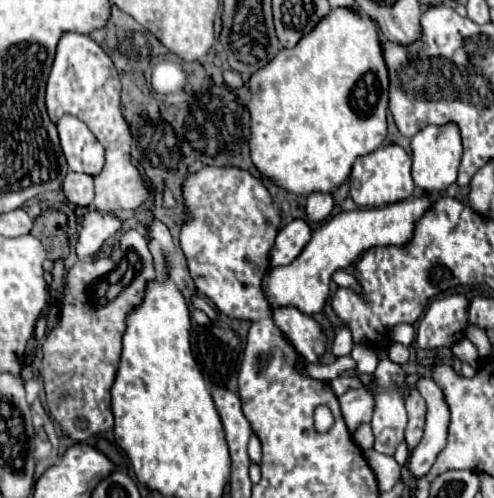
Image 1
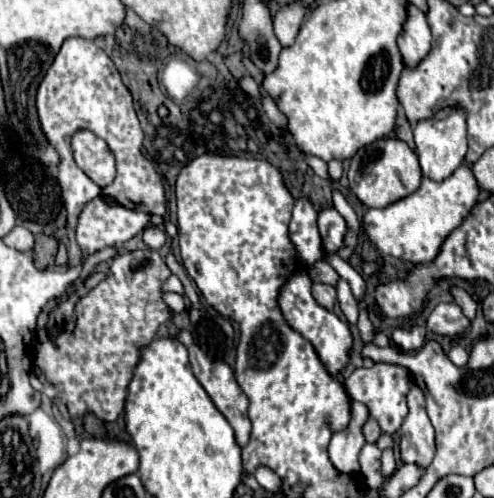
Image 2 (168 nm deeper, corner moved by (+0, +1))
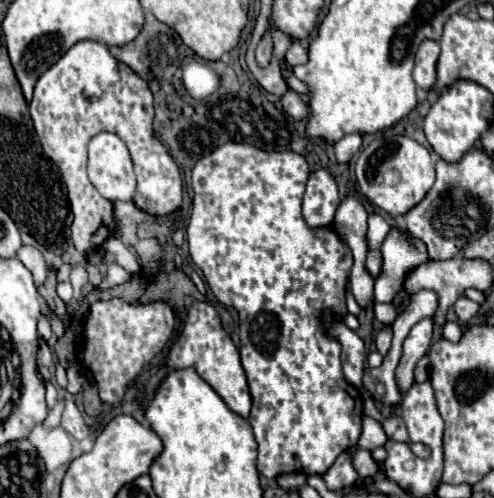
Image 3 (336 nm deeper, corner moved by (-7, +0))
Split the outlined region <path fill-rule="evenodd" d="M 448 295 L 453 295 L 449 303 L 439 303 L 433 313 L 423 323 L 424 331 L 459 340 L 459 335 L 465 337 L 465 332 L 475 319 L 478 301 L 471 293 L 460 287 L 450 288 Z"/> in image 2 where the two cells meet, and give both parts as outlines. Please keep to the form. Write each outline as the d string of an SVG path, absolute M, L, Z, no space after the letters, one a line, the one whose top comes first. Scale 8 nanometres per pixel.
M456 286L450 288L448 295L453 295L453 297L451 297L452 301L461 307L463 314L465 314L470 321L475 319L478 301L473 299L471 293L468 293L465 289Z
M449 300L449 303L439 303L433 313L427 319L427 325L423 323L424 331L437 333L437 335L451 337L459 340L459 335L465 337L465 332L471 326L471 321L463 314L457 303Z

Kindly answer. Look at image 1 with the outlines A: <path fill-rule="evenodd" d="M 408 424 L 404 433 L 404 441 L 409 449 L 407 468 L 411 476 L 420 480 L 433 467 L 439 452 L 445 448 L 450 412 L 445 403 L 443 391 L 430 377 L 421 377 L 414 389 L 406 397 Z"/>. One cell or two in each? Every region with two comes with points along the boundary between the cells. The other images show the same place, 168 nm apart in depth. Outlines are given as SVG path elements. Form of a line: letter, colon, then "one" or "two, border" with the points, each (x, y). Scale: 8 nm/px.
A: two, border (414, 389), (423, 398), (426, 413), (423, 435), (418, 444), (409, 451)

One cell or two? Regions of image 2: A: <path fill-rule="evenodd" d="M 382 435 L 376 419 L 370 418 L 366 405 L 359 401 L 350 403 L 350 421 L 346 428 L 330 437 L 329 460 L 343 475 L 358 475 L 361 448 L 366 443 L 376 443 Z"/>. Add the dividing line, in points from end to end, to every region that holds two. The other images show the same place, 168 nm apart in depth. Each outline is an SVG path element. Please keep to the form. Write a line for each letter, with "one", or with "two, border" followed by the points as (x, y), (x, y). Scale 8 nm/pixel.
A: two, border (370, 418), (363, 425), (362, 430), (362, 435), (366, 442)

